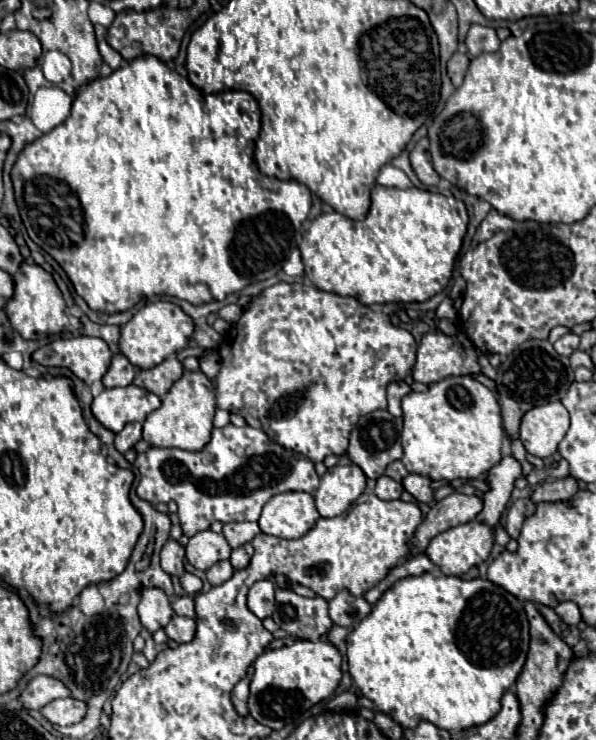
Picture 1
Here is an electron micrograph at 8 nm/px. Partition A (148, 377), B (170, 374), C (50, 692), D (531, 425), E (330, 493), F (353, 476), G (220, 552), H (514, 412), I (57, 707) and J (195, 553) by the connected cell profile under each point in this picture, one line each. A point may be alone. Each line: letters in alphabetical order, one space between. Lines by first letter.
A B
C
D
E F
G J
H
I

